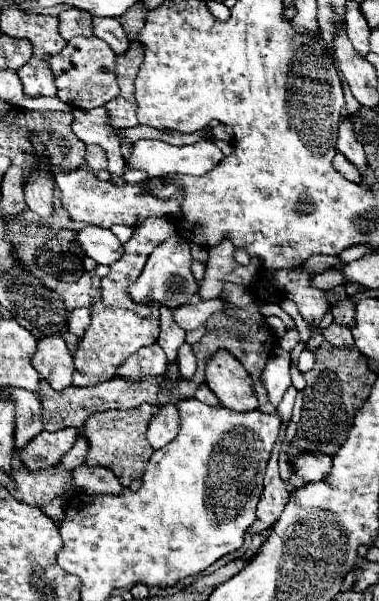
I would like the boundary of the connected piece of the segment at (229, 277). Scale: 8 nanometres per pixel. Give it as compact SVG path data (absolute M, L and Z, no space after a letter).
M218 243L218 247L210 247L208 253L210 253L210 263L206 265L206 271L204 271L204 277L200 279L200 289L198 289L198 295L202 301L216 299L222 293L224 283L228 281L248 287L258 277L258 265L254 263L254 259L250 261L248 267L236 263L232 243Z

